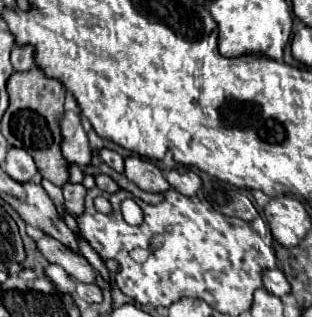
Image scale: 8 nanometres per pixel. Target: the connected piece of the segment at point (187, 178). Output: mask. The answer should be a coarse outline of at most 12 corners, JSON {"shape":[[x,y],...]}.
{"shape":[[188,167],[168,169],[164,175],[172,189],[196,195],[202,179]]}

